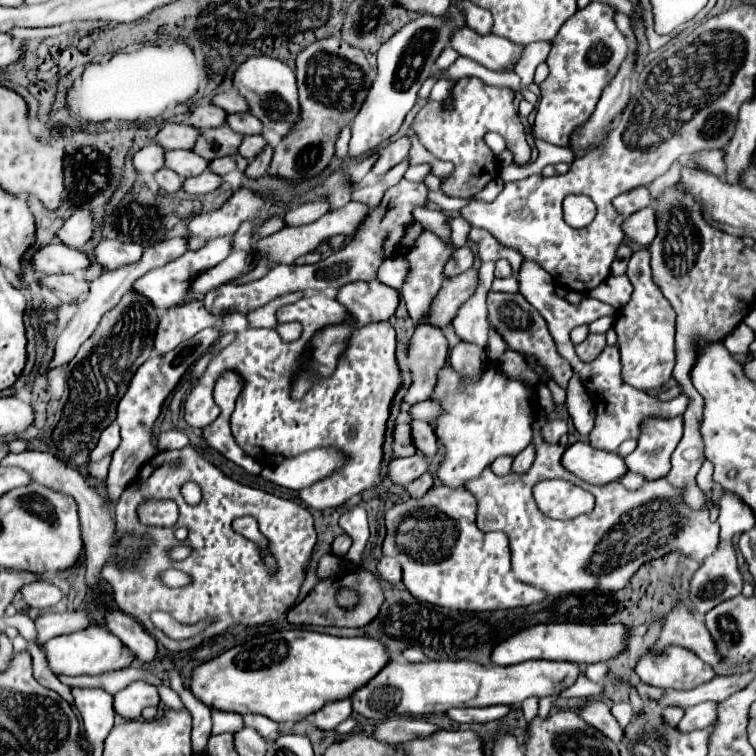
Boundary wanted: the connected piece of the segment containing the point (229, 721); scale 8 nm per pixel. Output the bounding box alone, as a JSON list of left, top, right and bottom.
[210,708,244,734]

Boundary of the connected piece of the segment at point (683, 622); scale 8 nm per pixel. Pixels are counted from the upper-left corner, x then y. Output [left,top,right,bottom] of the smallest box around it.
[652,600,746,676]

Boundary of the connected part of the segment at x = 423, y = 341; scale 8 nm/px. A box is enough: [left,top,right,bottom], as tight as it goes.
[402,326,448,404]

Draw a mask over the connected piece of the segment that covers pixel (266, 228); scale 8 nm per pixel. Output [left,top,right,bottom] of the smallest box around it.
[258,218,286,236]

